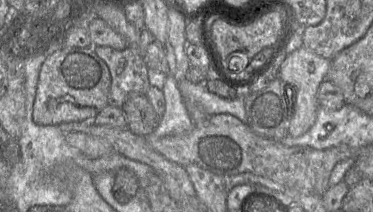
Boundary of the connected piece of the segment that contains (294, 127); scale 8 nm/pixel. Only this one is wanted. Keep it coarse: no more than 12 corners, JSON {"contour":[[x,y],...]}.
{"contour":[[305,46],[287,56],[278,77],[292,87],[288,135],[315,123],[318,89],[332,60]]}

